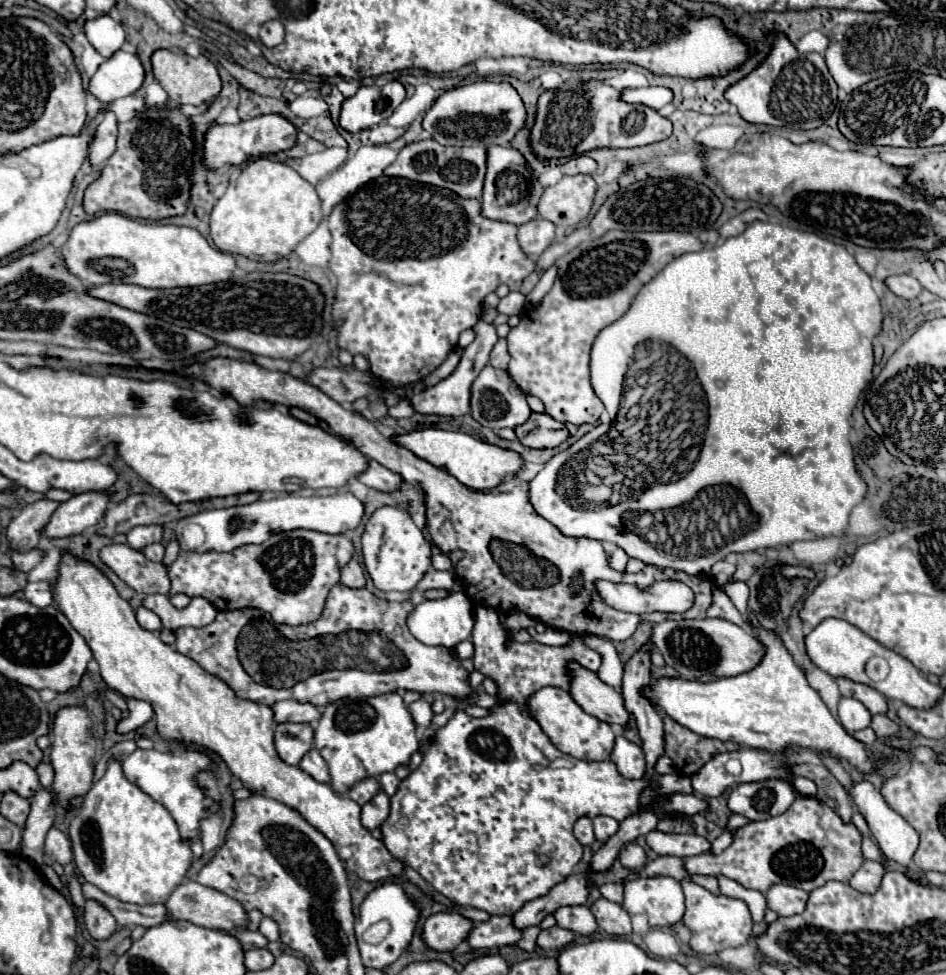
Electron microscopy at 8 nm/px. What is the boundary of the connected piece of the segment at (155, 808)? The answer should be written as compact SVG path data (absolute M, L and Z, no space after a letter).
M111 760L107 764L105 776L85 794L79 814L75 814L69 824L69 840L75 864L83 878L109 896L131 904L163 904L169 894L185 880L193 862L191 840L181 838L177 822L163 804L155 802L139 786L123 776L119 760Z

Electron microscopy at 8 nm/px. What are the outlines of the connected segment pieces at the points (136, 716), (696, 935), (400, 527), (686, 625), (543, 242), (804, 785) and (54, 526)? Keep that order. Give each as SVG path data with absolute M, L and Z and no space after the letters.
M127 698L127 704L129 704L129 716L123 718L115 728L119 734L127 734L153 718L153 708L147 702L137 698Z
M683 880L681 886L683 886L683 892L685 892L685 904L687 904L683 924L691 932L689 946L691 946L693 952L717 954L723 948L743 946L743 944L749 942L751 930L753 930L753 918L751 918L751 912L749 912L747 904L743 900L729 898L729 896L723 896L723 894L715 896L709 890L705 890L703 886L699 886L691 880Z
M393 506L377 508L369 516L361 544L365 568L373 578L373 584L383 592L413 590L431 564L431 544L427 542L423 532L413 524L411 516L405 510Z
M697 618L697 620L667 620L653 628L651 640L663 654L667 666L675 668L685 678L699 678L703 672L711 676L737 676L749 672L765 656L763 644L745 632L741 626L719 620L719 618Z
M537 216L535 220L519 226L517 240L529 256L539 256L555 240L555 224Z
M797 776L797 778L793 780L793 788L795 788L801 796L815 796L815 794L817 794L815 784L813 784L809 778L801 778L801 776Z
M105 492L77 494L71 500L59 504L41 534L47 538L65 538L81 534L83 530L93 528L101 522L107 502L109 498Z

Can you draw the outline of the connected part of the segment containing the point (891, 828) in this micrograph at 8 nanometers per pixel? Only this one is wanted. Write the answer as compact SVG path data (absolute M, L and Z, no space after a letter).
M853 780L853 784L849 786L849 796L857 808L857 812L863 814L873 838L877 840L881 852L893 860L893 862L899 862L903 866L909 866L911 864L911 858L919 846L919 836L915 832L915 828L911 828L911 824L907 824L907 820L903 820L903 816L899 816L893 808L889 808L889 804L885 802L885 798L881 796L881 792L867 780Z

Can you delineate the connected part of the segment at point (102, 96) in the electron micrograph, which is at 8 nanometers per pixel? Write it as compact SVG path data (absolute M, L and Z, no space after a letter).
M123 50L115 52L115 56L107 58L91 76L89 92L101 102L113 102L115 98L123 98L141 88L145 80L145 70L135 54L127 54Z

